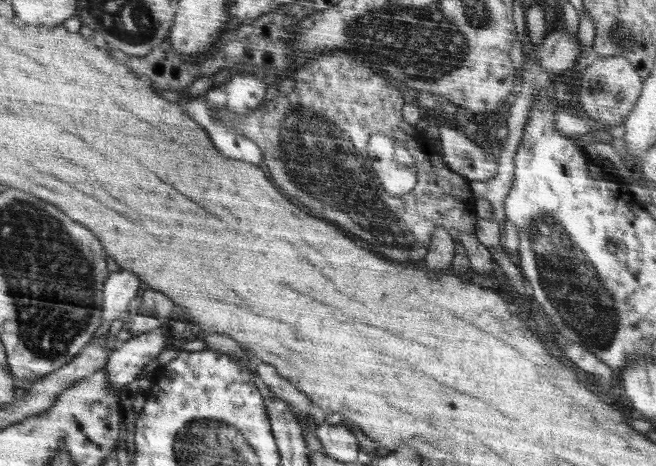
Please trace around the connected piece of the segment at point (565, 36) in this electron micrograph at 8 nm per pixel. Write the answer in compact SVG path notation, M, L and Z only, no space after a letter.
M564 26L547 33L541 45L532 47L532 50L536 50L534 56L538 58L542 70L554 74L569 73L574 70L582 54L578 37L568 33Z

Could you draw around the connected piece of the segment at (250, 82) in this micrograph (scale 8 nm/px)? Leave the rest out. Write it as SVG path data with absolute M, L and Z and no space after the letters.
M234 75L226 83L226 109L238 115L248 115L250 108L260 107L266 80L259 80L256 76Z

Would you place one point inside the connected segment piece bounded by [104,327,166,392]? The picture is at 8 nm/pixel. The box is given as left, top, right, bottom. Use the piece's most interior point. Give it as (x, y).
(127, 361)

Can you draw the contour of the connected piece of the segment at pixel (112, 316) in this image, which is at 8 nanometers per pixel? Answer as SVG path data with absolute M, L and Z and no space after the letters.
M120 269L110 274L105 282L105 312L103 319L106 322L115 321L118 317L129 316L132 302L140 291L141 280L132 274L132 271Z

